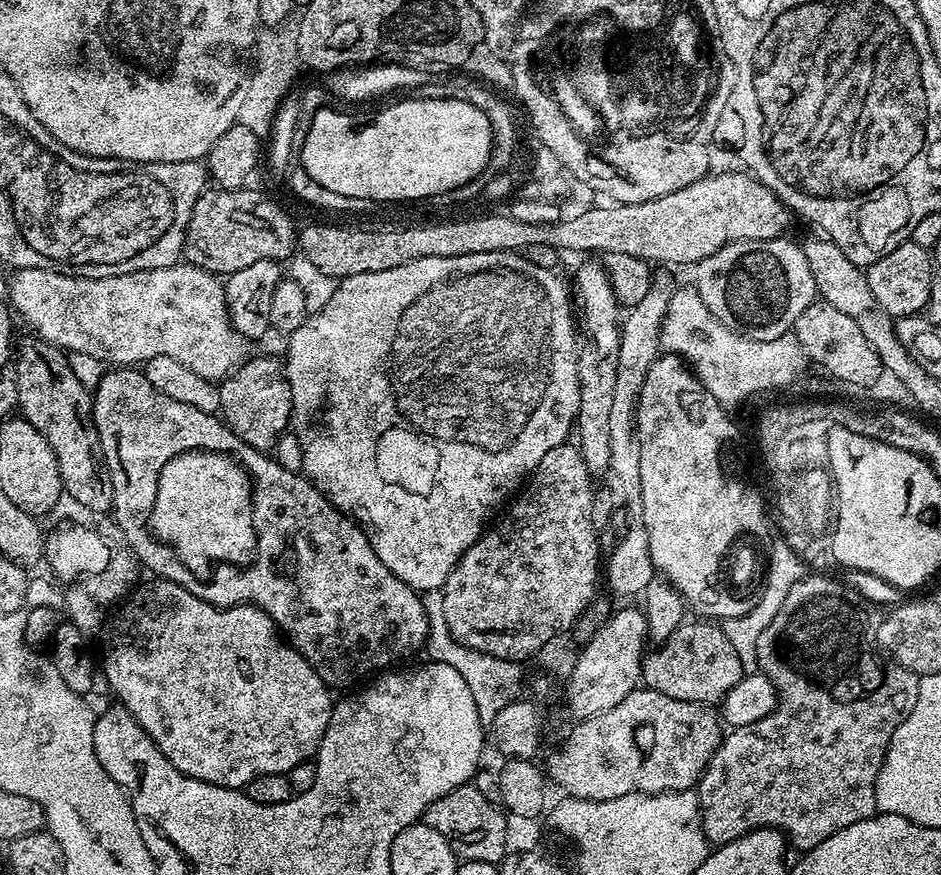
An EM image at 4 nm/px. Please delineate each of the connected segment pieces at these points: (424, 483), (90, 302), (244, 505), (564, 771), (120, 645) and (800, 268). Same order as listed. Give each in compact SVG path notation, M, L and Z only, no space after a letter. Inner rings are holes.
M487 252L486 254L462 254L458 258L418 258L418 262L406 262L406 266L394 266L394 270L345 276L339 281L333 298L330 302L326 302L325 308L314 315L309 315L308 320L302 322L302 326L298 326L298 330L294 330L287 337L288 360L286 359L286 371L288 373L288 381L292 387L294 432L296 428L296 440L300 443L300 456L304 459L303 475L307 476L315 484L316 489L336 509L344 513L344 515L352 517L363 528L370 546L378 554L378 558L382 558L382 566L389 568L398 578L402 578L402 582L406 582L411 588L415 588L421 594L443 589L446 578L452 573L454 566L462 558L464 552L470 550L470 546L476 544L479 536L484 535L490 521L493 519L491 516L496 511L499 513L509 503L513 493L531 477L532 472L538 466L538 462L542 462L543 456L554 446L565 443L574 432L576 416L579 414L579 378L578 366L576 365L578 353L576 332L578 336L578 324L576 320L576 324L572 321L572 306L574 310L574 304L572 300L572 304L568 301L568 290L563 282L555 276L557 273L553 269L543 268L531 262L526 263L525 260L524 272L519 272L516 268L523 266L524 260L522 257L523 255L520 252Z
M187 262L172 268L149 272L131 272L106 278L67 276L49 268L17 268L8 280L11 307L29 324L31 331L47 344L64 349L65 353L88 354L105 361L108 366L143 366L150 358L178 358L182 366L202 374L213 382L223 381L249 359L249 337L241 336L228 313L224 284L213 273Z
M193 449L171 459L159 475L158 494L151 510L151 530L169 545L197 578L211 575L217 564L246 566L258 545L252 514L253 481L235 457Z
M643 686L626 694L614 710L606 710L606 714L591 716L573 725L568 741L546 763L546 776L553 785L556 783L561 788L561 793L584 800L621 798L632 792L657 796L695 789L722 739L722 720L715 707L666 698L666 694Z
M152 578L149 581L149 584L141 583L123 601L124 609L113 620L111 617L110 627L106 632L108 649L104 652L104 660L102 656L102 676L103 679L104 676L108 679L113 694L120 699L117 701L123 708L130 710L130 714L134 714L134 718L146 730L146 734L150 734L158 750L162 750L162 754L166 754L166 758L170 758L170 762L174 762L174 766L182 770L182 774L223 788L243 789L255 776L279 772L287 774L294 766L298 766L298 762L312 760L316 751L320 749L320 743L324 741L326 726L332 717L334 699L332 700L331 694L333 693L329 685L325 684L322 677L312 669L310 662L306 662L301 652L296 651L281 635L276 623L262 609L254 607L253 604L239 604L233 608L215 608L201 596L195 596L192 590L172 580Z
M739 240L722 246L695 265L694 287L714 319L746 338L774 340L789 335L798 314L817 299L814 274L799 243L779 240Z

